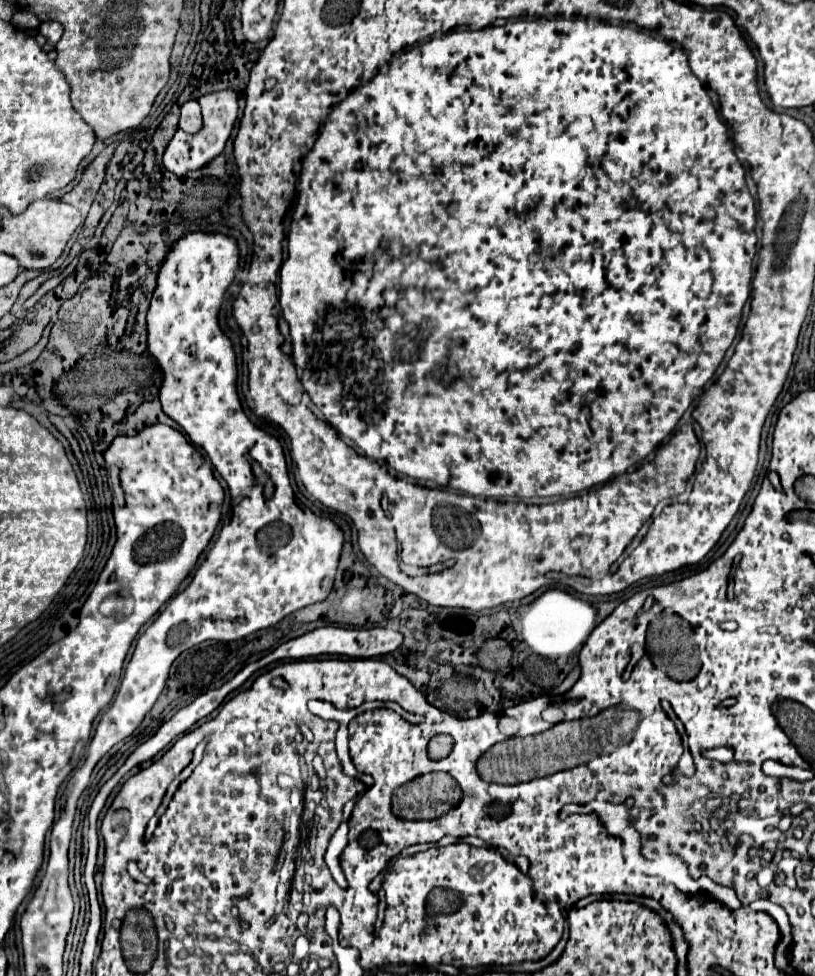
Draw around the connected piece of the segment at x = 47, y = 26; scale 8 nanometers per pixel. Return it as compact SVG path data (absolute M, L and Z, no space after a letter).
M43 22L39 26L39 34L43 34L47 38L47 44L57 44L63 34L63 26L59 22Z

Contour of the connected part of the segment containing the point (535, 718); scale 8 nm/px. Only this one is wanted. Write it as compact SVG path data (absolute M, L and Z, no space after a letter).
M539 696L529 701L503 710L503 715L515 718L520 723L516 736L525 737L548 730L552 725L543 720L541 714L553 702L547 696Z

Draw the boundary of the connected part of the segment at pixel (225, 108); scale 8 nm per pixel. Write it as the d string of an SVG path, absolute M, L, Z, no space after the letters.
M215 93L206 94L197 99L199 106L203 108L203 130L197 134L185 134L181 128L177 128L175 136L167 144L163 152L163 166L175 174L175 176L185 176L187 172L199 170L205 166L209 160L219 156L225 148L225 142L231 134L236 121L238 120L238 94L237 93Z

